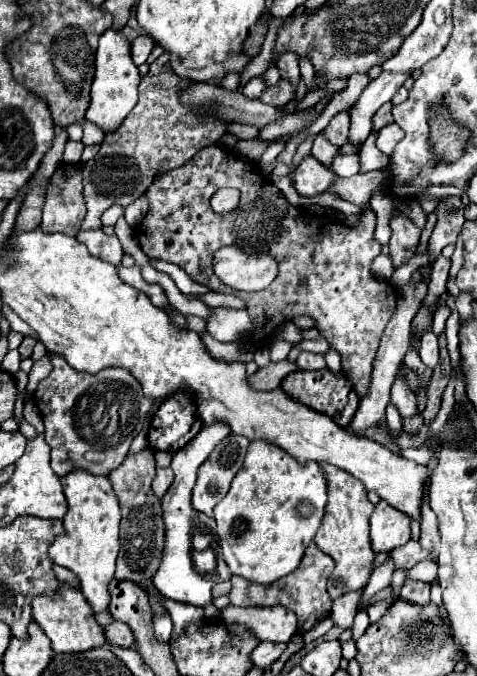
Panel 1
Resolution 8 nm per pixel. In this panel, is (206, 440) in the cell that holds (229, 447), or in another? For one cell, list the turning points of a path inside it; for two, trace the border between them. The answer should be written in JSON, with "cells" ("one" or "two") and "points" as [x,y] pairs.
{"cells":"two","points":[[214,518],[197,511],[193,507],[192,492],[196,485],[199,467],[207,460],[211,451],[227,435],[232,434]]}

